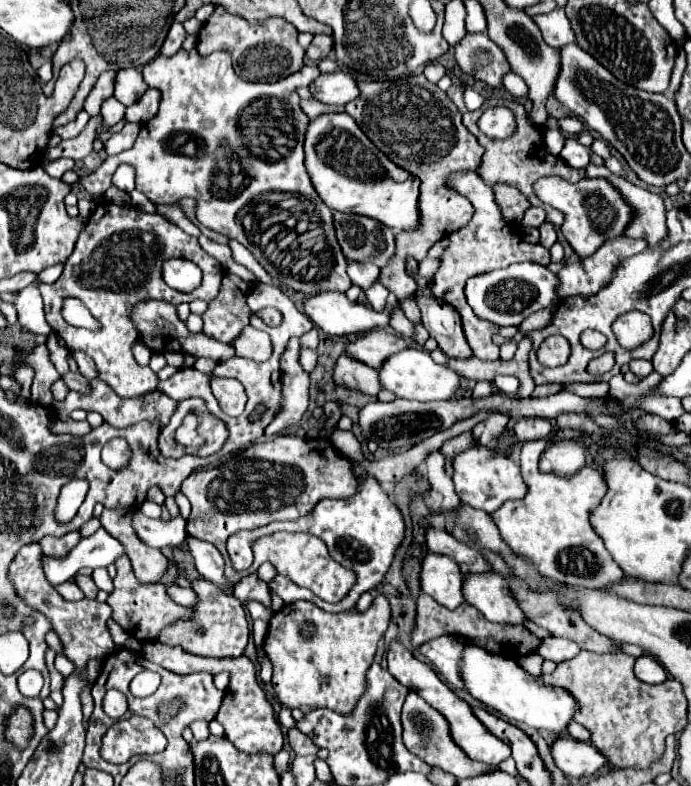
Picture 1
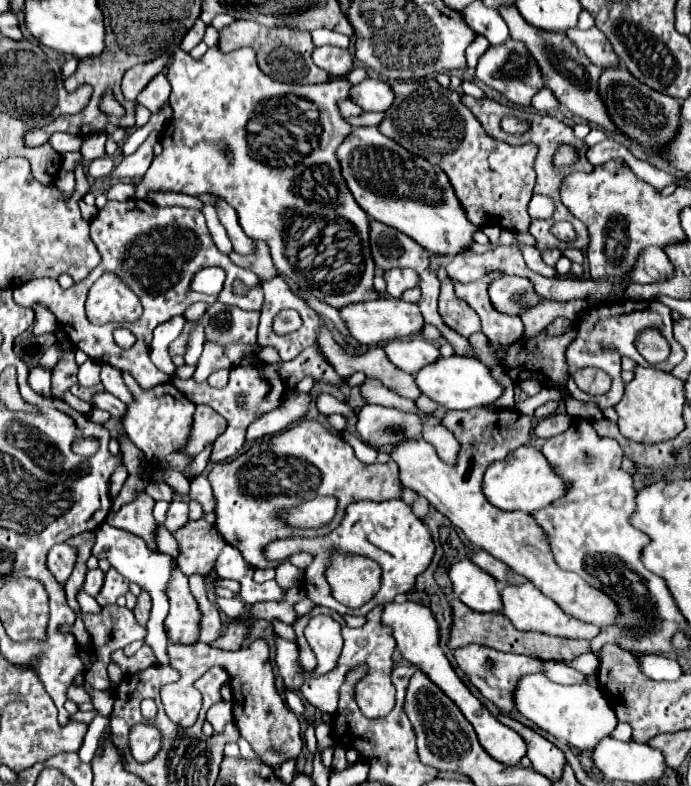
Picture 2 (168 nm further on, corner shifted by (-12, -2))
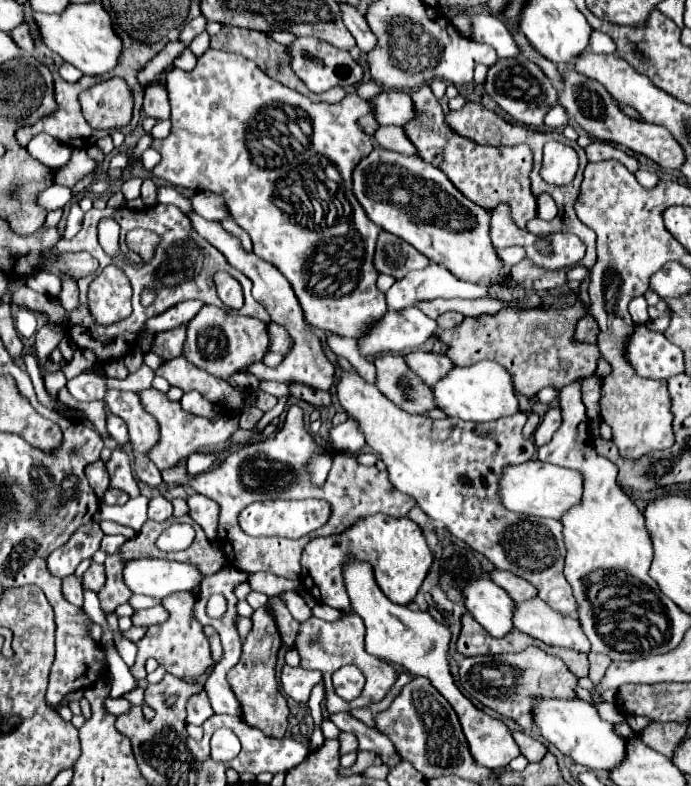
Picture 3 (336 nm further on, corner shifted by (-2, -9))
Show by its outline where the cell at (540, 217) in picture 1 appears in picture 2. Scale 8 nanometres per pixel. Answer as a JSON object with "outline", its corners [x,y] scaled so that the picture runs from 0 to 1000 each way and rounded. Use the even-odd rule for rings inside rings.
{"outline":[[[773,247],[767,260],[764,260],[764,270],[767,270],[770,277],[784,277],[787,280],[787,277],[799,275],[802,260],[799,260],[799,254],[793,254],[793,252],[781,249],[781,247]]]}

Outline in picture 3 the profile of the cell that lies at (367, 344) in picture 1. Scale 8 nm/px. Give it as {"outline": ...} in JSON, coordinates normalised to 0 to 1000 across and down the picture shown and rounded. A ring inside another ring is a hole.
{"outline":[[[599,447],[599,449],[590,449],[585,457],[593,464],[593,469],[602,472],[602,477],[608,477],[619,490],[634,487],[657,469],[654,457],[645,454],[643,449],[631,452],[625,447]]]}

